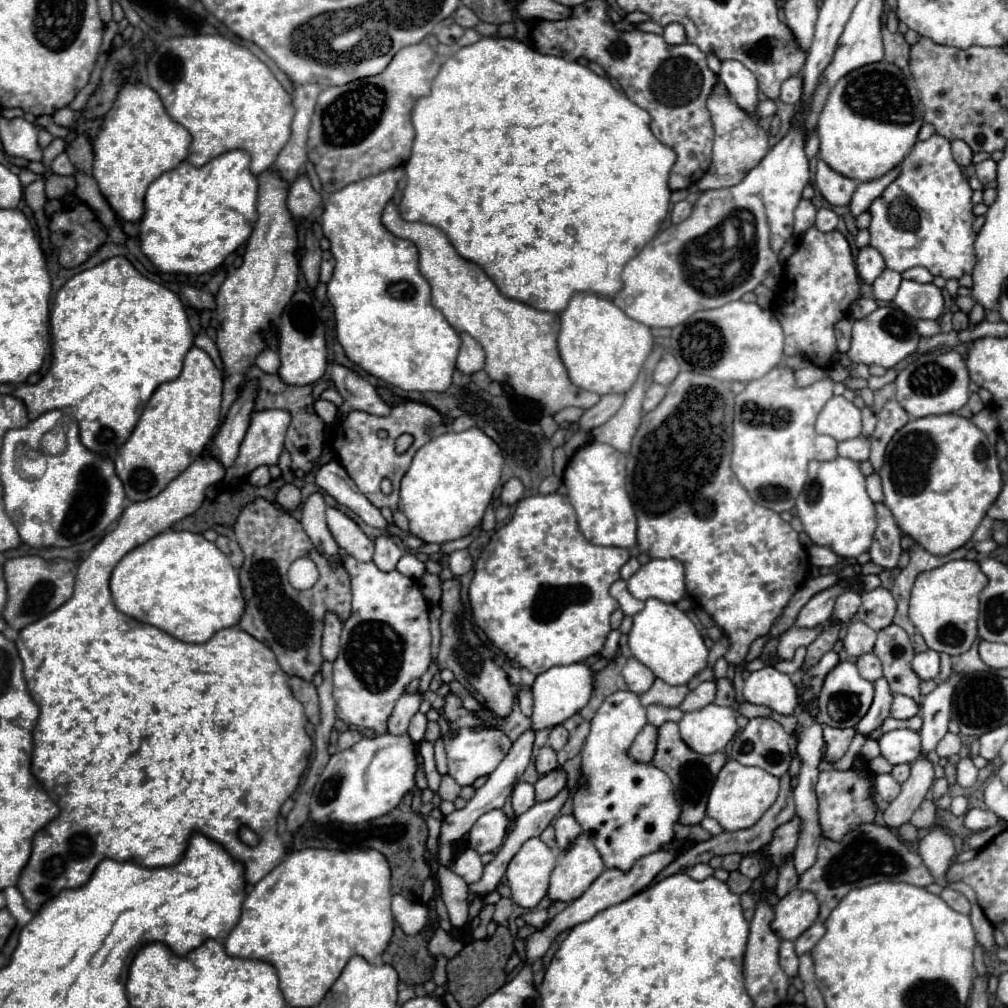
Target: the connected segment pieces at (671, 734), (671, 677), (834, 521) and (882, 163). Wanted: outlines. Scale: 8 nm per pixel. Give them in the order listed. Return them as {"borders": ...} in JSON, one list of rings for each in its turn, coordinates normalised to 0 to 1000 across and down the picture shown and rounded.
{"borders":[[[[661,715],[659,719],[653,721],[653,739],[651,739],[651,747],[649,747],[647,759],[653,761],[655,765],[659,765],[665,771],[667,779],[669,779],[669,787],[671,787],[673,799],[677,803],[677,807],[675,807],[675,816],[677,818],[690,818],[690,816],[694,816],[698,813],[704,783],[708,779],[708,773],[710,773],[712,765],[718,761],[720,753],[722,751],[716,745],[712,745],[708,749],[688,747],[677,735],[677,731],[673,727],[673,717]]],[[[643,594],[641,602],[631,608],[627,626],[623,628],[623,640],[627,650],[639,658],[653,674],[663,680],[683,680],[683,676],[692,670],[702,660],[702,642],[690,620],[675,606],[671,600],[657,598],[653,594]]],[[[829,453],[825,457],[806,457],[802,461],[802,477],[790,495],[790,509],[796,517],[796,523],[800,531],[806,535],[810,541],[821,541],[831,553],[851,553],[853,549],[861,547],[865,537],[867,537],[867,527],[869,527],[869,505],[865,495],[861,493],[859,487],[859,473],[853,467],[853,459],[839,455],[839,453]]],[[[881,61],[857,64],[837,74],[823,90],[812,116],[812,154],[823,168],[841,178],[867,180],[897,160],[911,140],[915,122],[913,90],[907,88],[901,74]]]]}

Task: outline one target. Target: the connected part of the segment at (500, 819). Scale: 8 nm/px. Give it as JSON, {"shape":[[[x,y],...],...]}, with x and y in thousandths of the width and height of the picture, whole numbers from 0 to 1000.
{"shape":[[[490,803],[484,805],[482,809],[478,809],[470,820],[464,826],[464,840],[478,846],[484,844],[492,844],[500,830],[502,830],[502,822],[504,822],[504,811],[500,809],[498,803]]]}

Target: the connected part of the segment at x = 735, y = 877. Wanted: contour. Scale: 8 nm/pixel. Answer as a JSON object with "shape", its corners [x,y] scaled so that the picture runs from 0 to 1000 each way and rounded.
{"shape":[[[726,864],[726,866],[724,866],[724,872],[722,872],[720,876],[722,876],[724,884],[728,884],[730,888],[740,886],[740,884],[744,882],[744,878],[746,878],[746,874],[744,874],[744,872],[740,872],[734,864]]]}

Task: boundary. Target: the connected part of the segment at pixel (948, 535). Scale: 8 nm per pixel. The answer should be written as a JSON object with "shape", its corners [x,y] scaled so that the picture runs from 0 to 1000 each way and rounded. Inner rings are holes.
{"shape":[[[944,410],[901,418],[881,439],[873,475],[877,485],[877,501],[885,507],[893,527],[901,529],[925,551],[940,551],[946,545],[956,543],[994,487],[988,445],[982,441],[978,430],[962,416]]]}

